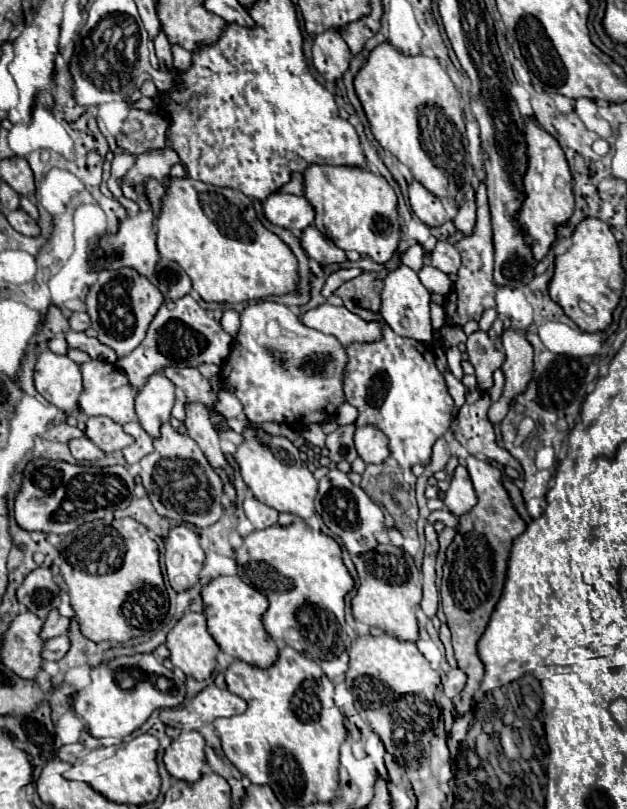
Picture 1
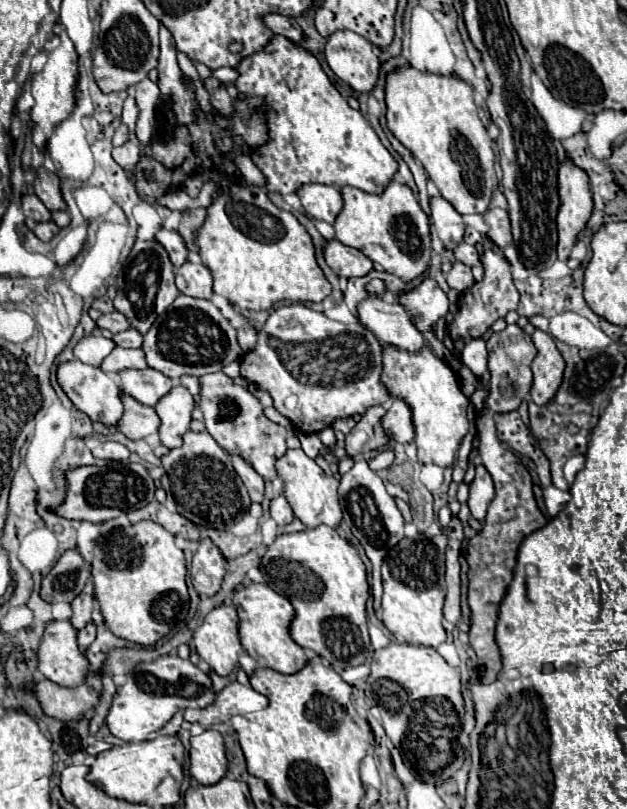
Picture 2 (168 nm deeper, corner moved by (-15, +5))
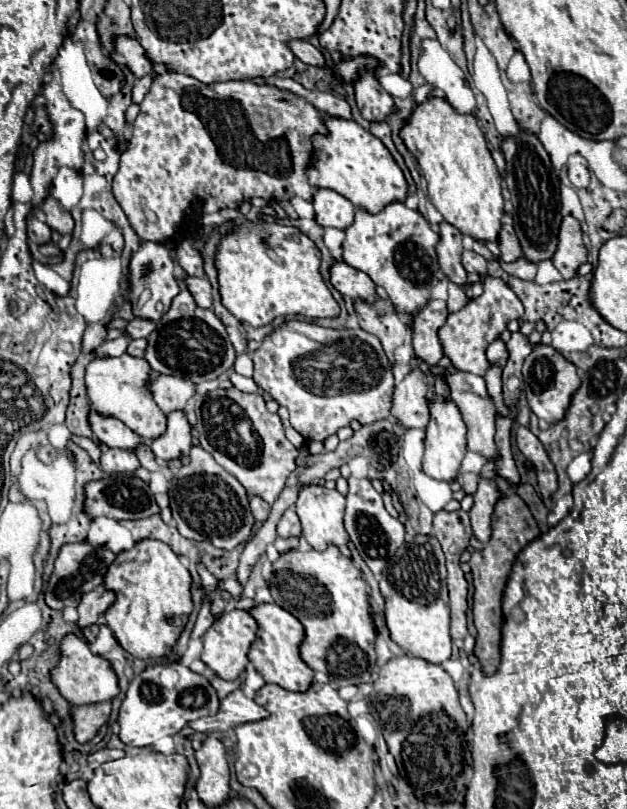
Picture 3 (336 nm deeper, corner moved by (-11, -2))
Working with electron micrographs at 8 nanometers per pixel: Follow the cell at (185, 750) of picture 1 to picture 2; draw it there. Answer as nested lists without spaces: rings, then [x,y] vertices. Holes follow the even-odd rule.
[[[207,729],[201,735],[191,737],[189,759],[191,777],[195,777],[203,785],[217,783],[227,773],[227,757],[221,733]]]

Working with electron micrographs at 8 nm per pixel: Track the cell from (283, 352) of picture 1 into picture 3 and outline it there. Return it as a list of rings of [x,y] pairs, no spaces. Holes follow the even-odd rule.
[[[287,320],[275,328],[251,354],[255,364],[253,380],[259,388],[273,396],[279,406],[289,410],[291,426],[305,440],[325,440],[331,434],[337,434],[339,428],[349,426],[353,420],[359,424],[371,424],[391,416],[393,402],[393,372],[391,364],[383,352],[383,346],[377,336],[357,328],[357,330],[331,330],[311,324],[307,320]]]

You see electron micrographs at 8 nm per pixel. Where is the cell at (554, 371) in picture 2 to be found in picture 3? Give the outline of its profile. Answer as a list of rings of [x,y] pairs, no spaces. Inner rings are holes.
[[[545,344],[535,346],[533,352],[527,356],[523,364],[523,378],[525,378],[523,392],[527,396],[529,408],[539,420],[545,420],[547,424],[557,424],[565,418],[565,412],[571,404],[571,396],[581,386],[581,378],[577,374],[575,364],[563,358],[563,354],[557,352],[553,346],[545,346]]]

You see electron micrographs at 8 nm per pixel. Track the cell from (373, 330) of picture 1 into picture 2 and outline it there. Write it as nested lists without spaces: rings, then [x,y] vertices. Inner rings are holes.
[[[367,297],[357,305],[359,323],[371,331],[381,343],[389,343],[411,353],[425,343],[423,335],[411,323],[407,311],[399,303],[381,297]]]

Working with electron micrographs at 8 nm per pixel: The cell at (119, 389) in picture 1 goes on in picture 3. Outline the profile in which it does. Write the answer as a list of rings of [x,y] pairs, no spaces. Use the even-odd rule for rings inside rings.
[[[157,376],[151,382],[151,392],[159,408],[169,414],[175,410],[185,410],[189,398],[195,396],[195,384],[179,376]]]

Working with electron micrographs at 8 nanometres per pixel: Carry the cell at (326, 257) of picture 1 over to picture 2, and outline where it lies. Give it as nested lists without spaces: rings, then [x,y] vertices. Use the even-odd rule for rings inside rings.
[[[329,239],[325,245],[327,265],[341,277],[361,277],[373,269],[373,261],[367,259],[359,249],[343,245],[339,239]]]

